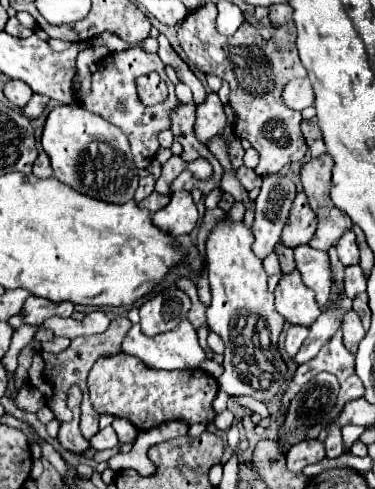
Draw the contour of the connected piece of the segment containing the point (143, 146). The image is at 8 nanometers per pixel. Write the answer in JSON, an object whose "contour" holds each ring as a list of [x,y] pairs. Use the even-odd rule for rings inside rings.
{"contour":[[[134,44],[134,48],[130,48],[126,52],[110,54],[98,62],[98,70],[92,72],[92,92],[90,92],[90,96],[84,96],[80,100],[80,104],[86,110],[102,116],[104,120],[108,120],[114,126],[118,126],[120,130],[124,130],[124,134],[132,142],[134,164],[138,168],[148,168],[158,152],[156,136],[158,136],[158,132],[168,128],[168,114],[172,112],[172,106],[178,106],[178,98],[174,94],[174,84],[168,80],[168,76],[164,72],[164,64],[158,58],[158,54],[148,54],[142,48],[138,48],[138,44]],[[146,72],[158,72],[166,80],[170,94],[164,102],[154,104],[154,106],[145,106],[141,103],[136,94],[136,78]]]}

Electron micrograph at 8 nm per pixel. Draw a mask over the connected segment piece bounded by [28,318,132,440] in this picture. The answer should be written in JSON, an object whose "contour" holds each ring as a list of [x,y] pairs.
{"contour":[[[114,318],[108,326],[108,330],[104,334],[98,336],[80,336],[76,340],[70,342],[70,346],[60,352],[60,354],[48,354],[44,350],[38,350],[34,354],[32,366],[28,370],[28,380],[34,388],[38,388],[44,398],[46,398],[46,406],[54,412],[58,422],[68,422],[68,408],[66,408],[66,392],[72,384],[78,384],[84,392],[84,400],[82,400],[82,418],[80,418],[80,430],[84,434],[86,440],[90,440],[100,428],[98,428],[98,412],[92,408],[92,402],[88,398],[88,388],[86,388],[86,378],[90,368],[94,366],[94,362],[102,356],[114,356],[120,352],[120,344],[122,338],[126,336],[126,332],[130,330],[130,320],[128,318]]]}

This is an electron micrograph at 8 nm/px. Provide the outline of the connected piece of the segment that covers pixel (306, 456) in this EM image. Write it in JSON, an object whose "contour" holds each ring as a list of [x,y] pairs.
{"contour":[[[306,440],[290,448],[286,456],[286,464],[288,464],[288,470],[302,472],[304,466],[320,462],[322,458],[324,458],[324,444],[318,440]]]}

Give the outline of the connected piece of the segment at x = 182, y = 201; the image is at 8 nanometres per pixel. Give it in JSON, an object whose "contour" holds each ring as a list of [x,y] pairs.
{"contour":[[[174,192],[170,204],[164,210],[158,210],[152,220],[156,226],[168,230],[174,236],[190,234],[198,222],[198,210],[190,192]]]}

